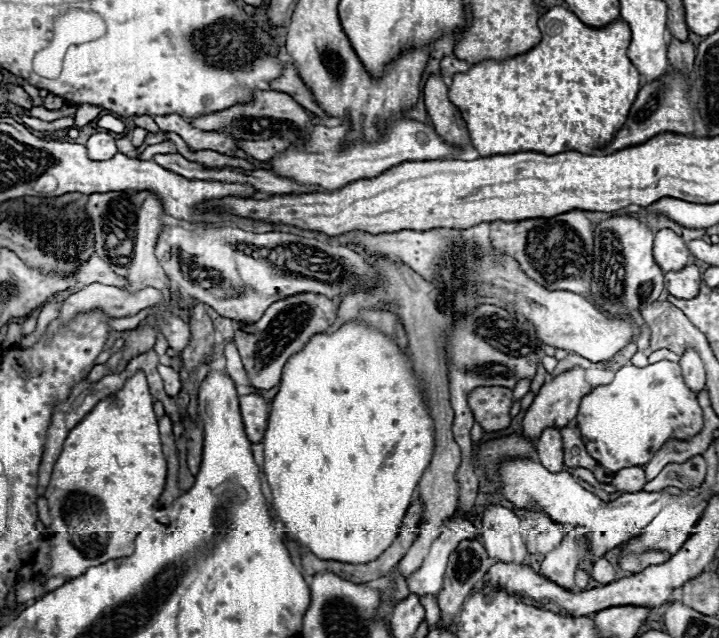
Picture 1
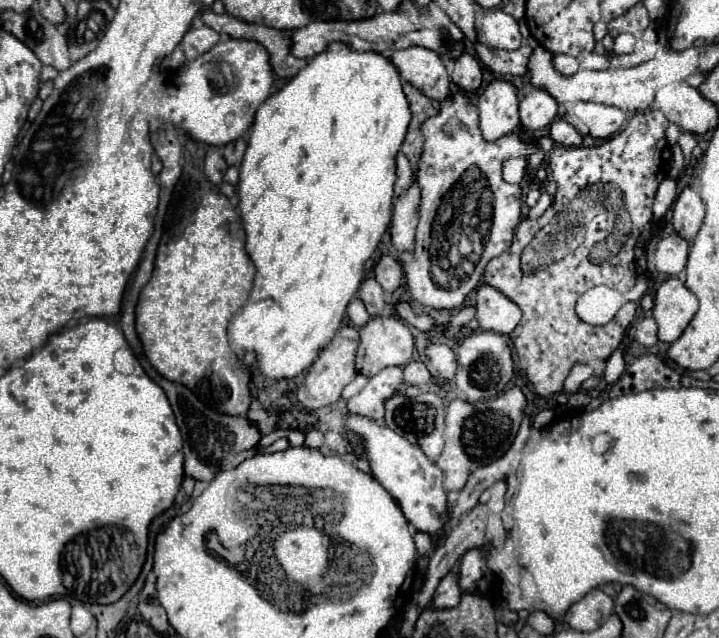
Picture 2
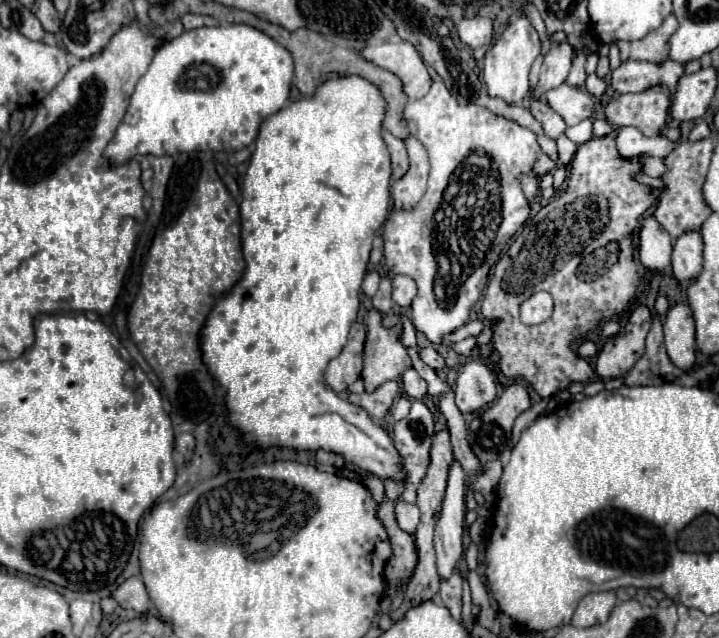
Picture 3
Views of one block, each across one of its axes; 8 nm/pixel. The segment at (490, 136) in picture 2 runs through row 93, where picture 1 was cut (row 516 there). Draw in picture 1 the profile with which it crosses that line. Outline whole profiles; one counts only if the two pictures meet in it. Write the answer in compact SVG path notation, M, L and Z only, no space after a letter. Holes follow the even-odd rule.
M488 506L482 516L482 544L490 558L502 564L522 564L528 556L520 538L520 518L502 506Z

